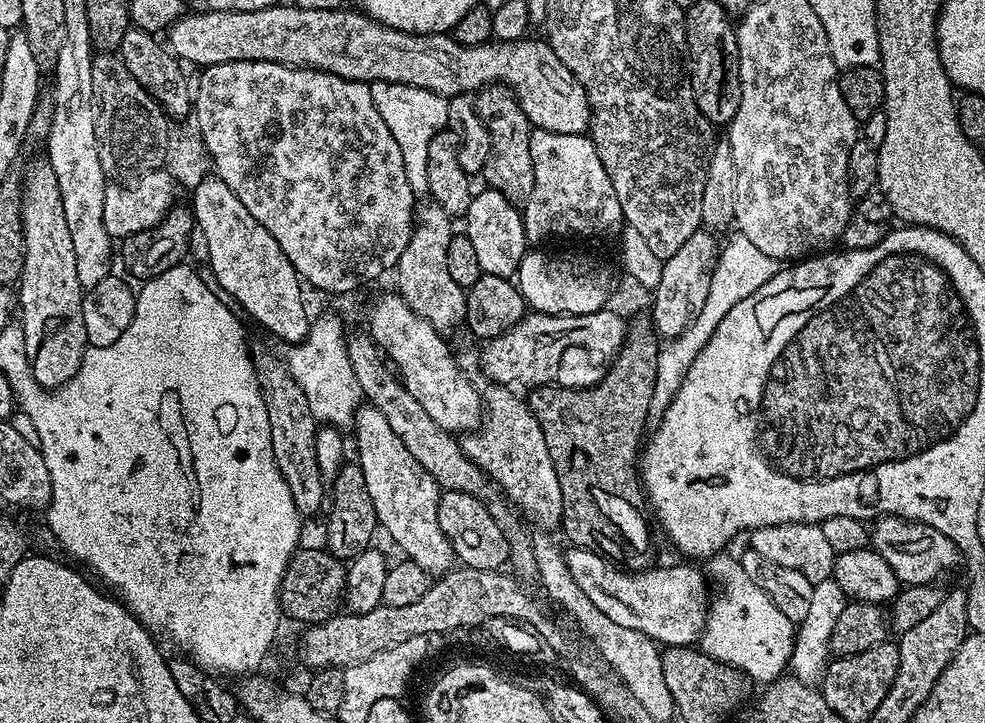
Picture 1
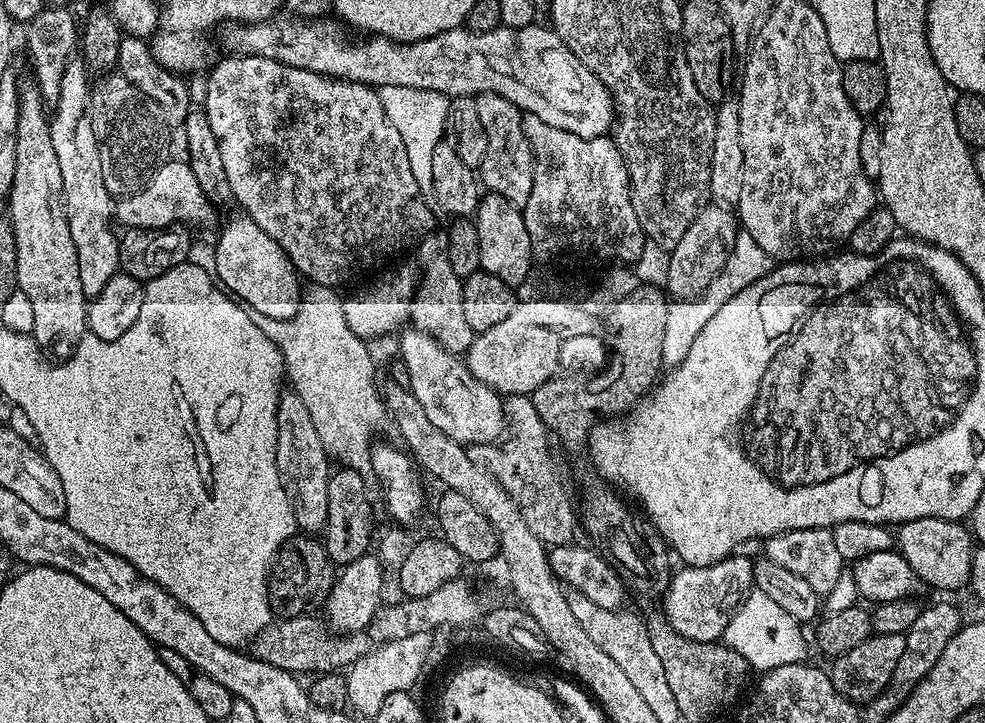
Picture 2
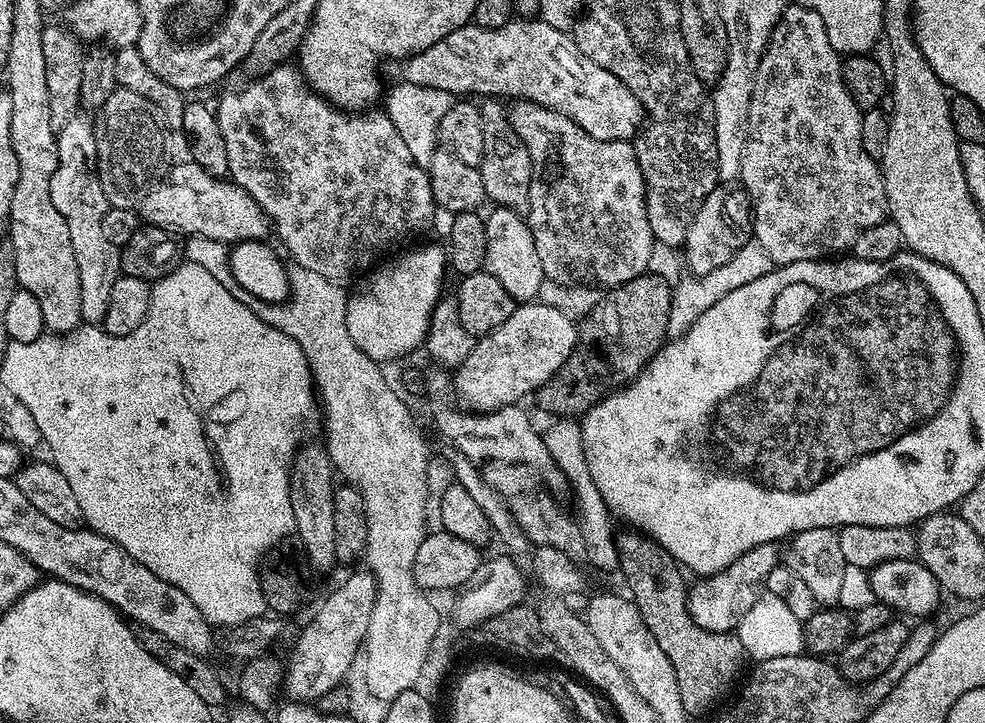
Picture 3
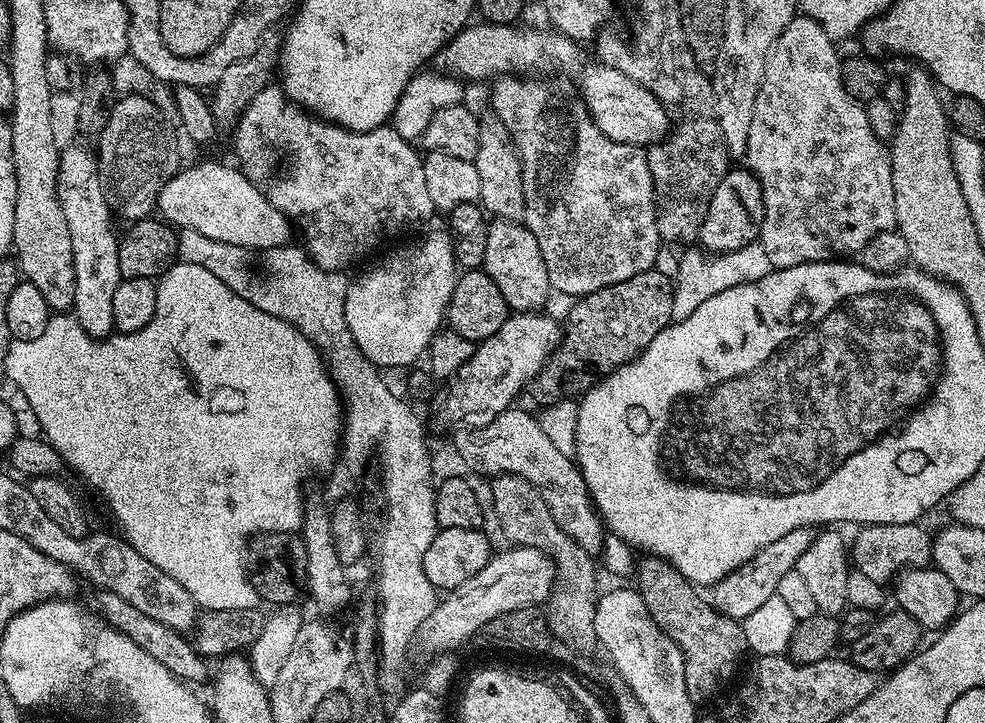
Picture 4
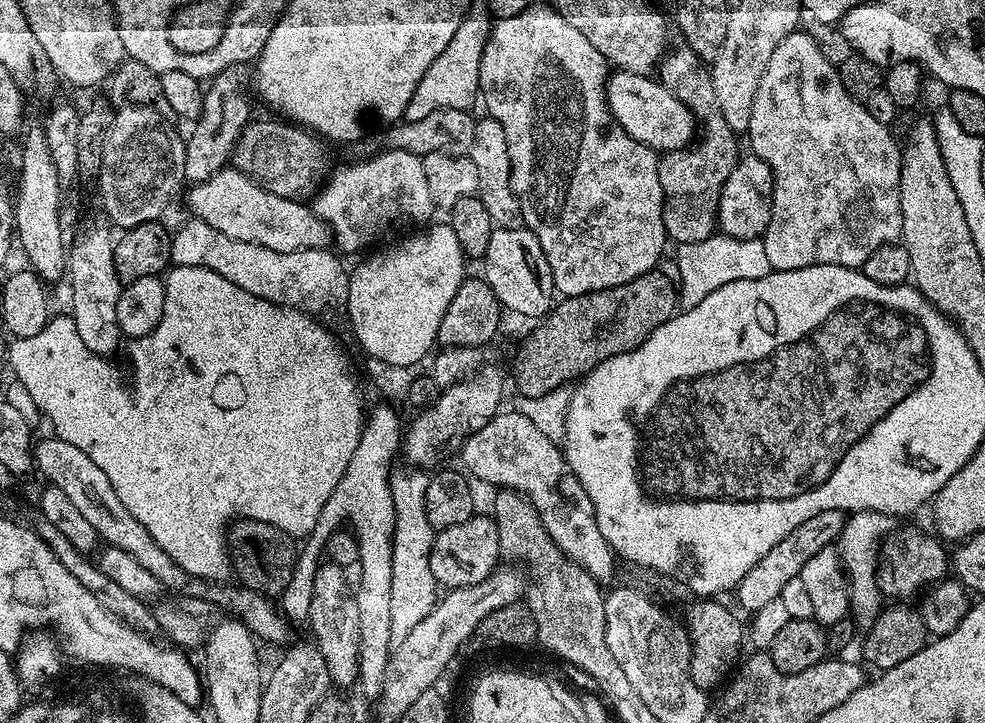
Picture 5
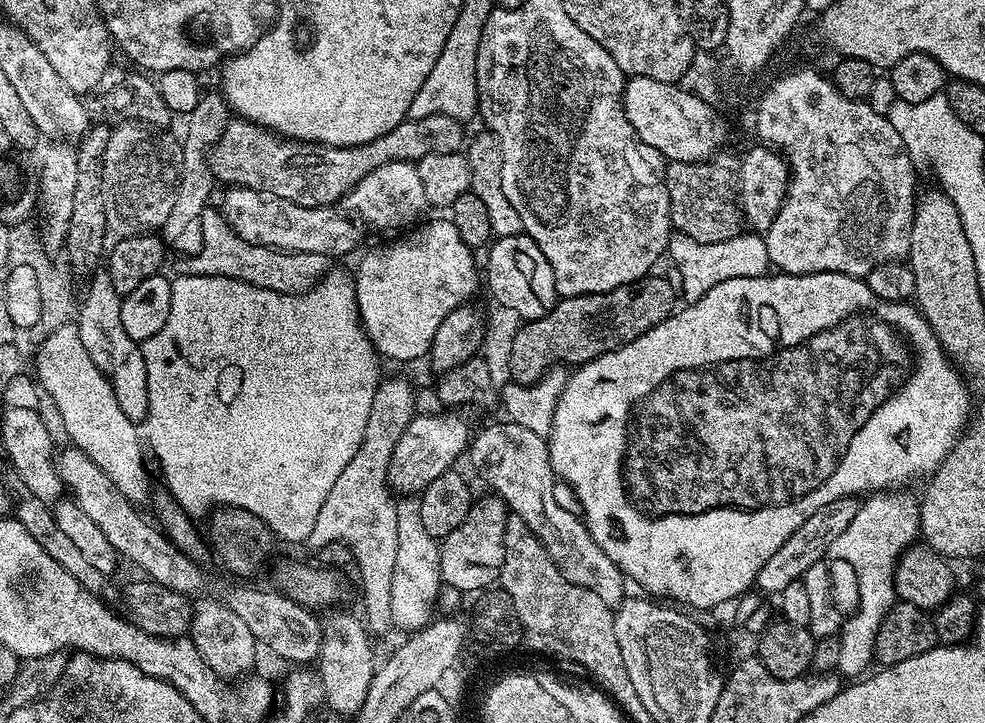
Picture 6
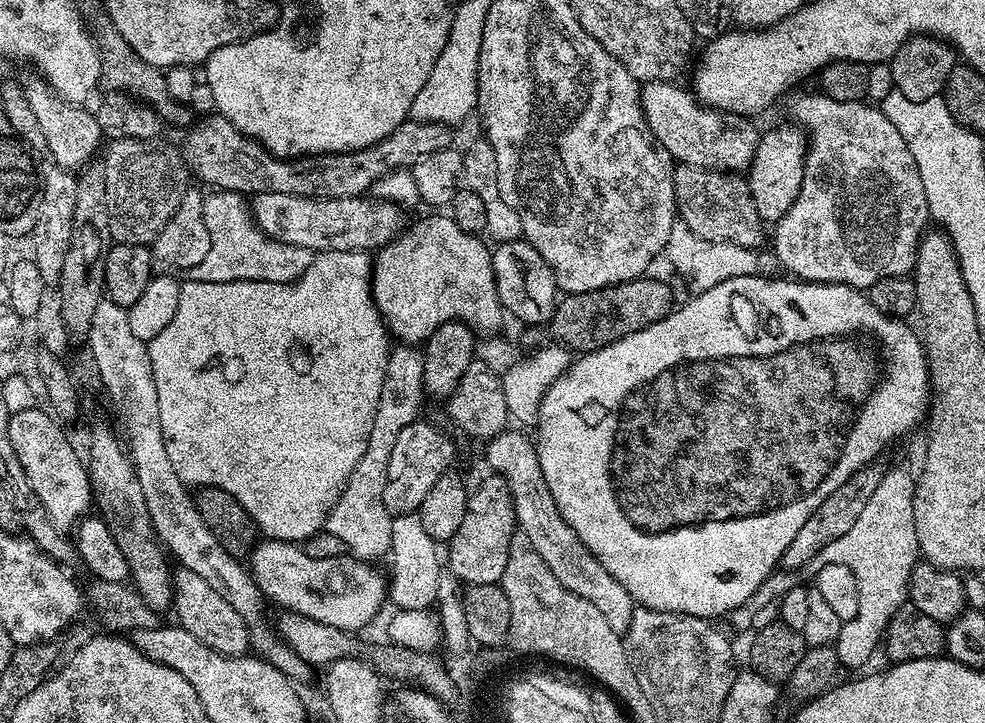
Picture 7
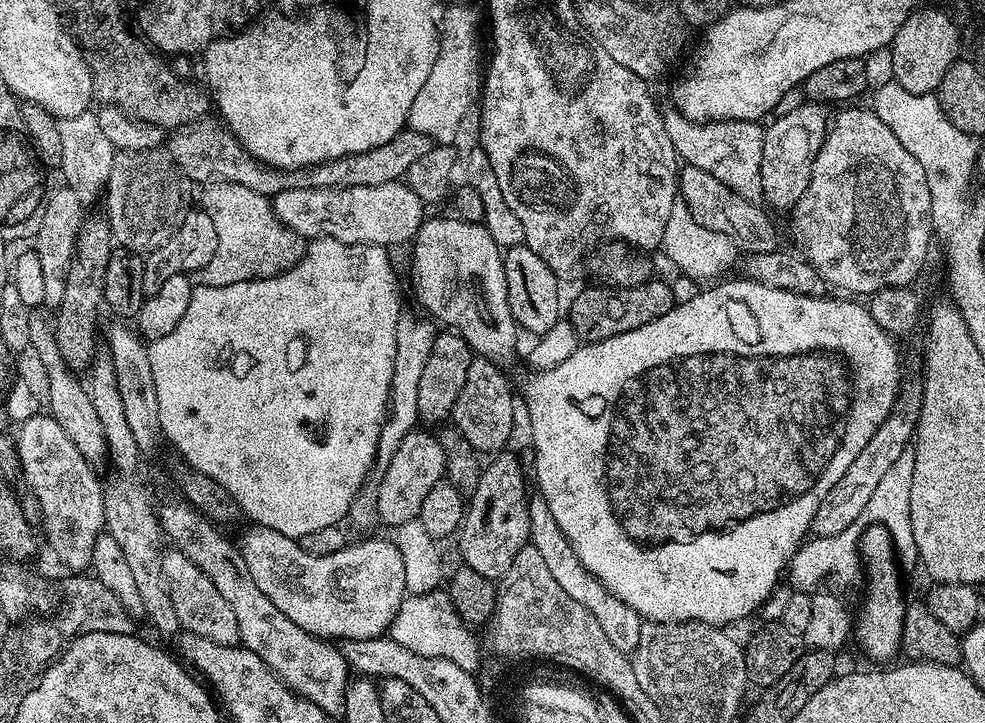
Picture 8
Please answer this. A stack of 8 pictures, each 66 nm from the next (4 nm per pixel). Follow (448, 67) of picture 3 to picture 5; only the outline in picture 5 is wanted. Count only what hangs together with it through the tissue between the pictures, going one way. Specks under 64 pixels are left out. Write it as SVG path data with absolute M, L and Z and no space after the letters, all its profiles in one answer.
M613 71L608 77L606 95L608 111L616 125L657 154L687 148L697 139L698 121L691 110L651 75Z

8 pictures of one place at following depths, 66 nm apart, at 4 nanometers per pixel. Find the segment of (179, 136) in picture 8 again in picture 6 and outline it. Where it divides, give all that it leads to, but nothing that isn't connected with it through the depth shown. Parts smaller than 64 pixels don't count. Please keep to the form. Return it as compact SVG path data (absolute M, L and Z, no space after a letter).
M430 114L427 118L405 118L401 124L394 126L390 134L382 134L382 138L374 138L374 142L362 142L358 146L330 146L315 144L305 140L291 140L289 136L279 136L261 124L239 118L229 119L226 130L218 143L208 153L208 165L212 168L213 177L224 186L234 188L248 187L250 190L262 191L276 198L289 199L298 206L307 208L327 208L336 206L344 199L344 195L366 174L374 174L378 166L386 166L386 162L406 162L411 164L426 158L426 154L454 154L461 151L466 144L465 125L446 114Z

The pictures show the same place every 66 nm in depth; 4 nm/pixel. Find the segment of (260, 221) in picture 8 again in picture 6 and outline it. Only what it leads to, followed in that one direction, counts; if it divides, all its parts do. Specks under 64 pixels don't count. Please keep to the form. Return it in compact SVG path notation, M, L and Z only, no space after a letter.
M212 206L205 208L202 214L202 238L204 245L200 252L195 256L181 255L173 262L173 273L176 276L229 276L259 288L298 296L302 292L309 292L315 284L321 283L325 272L330 268L329 257L322 254L281 252L244 241Z

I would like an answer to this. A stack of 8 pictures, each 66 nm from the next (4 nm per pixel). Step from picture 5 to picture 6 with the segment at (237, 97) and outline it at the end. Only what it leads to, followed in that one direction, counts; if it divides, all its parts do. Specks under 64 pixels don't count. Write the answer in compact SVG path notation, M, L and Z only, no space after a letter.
M205 91L200 97L198 106L187 113L188 133L182 136L182 166L180 167L180 181L174 194L174 210L170 210L170 218L166 218L162 229L162 239L169 249L176 254L195 256L202 250L202 214L209 207L212 196L214 177L212 168L208 165L208 153L226 130L230 119L230 107L227 100L219 91Z

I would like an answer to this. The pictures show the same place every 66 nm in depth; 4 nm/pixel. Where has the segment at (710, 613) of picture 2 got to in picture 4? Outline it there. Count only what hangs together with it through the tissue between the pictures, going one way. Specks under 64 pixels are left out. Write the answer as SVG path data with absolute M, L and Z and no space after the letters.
M795 528L790 530L790 534L782 534L778 542L770 542L770 546L758 550L753 560L748 560L730 574L726 574L726 578L711 585L711 605L722 615L744 621L747 616L754 614L754 610L758 610L758 606L762 606L771 596L776 595L778 582L782 582L782 574L795 569L798 558L802 558L803 551L810 546L810 542L814 542L815 537L816 532L812 528Z

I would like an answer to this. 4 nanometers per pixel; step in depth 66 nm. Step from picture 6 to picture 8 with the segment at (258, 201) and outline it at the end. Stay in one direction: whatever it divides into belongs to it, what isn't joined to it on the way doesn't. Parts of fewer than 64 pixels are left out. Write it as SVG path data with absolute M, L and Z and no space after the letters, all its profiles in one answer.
M406 182L349 188L291 188L272 198L275 214L284 225L305 238L332 236L347 244L407 245L426 219L426 205Z

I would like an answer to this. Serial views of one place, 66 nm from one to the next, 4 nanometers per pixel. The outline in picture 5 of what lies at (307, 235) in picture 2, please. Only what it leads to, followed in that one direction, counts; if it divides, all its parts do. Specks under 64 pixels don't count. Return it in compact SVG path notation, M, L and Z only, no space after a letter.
M389 148L380 150L377 156L372 156L369 160L348 164L334 172L325 179L310 207L316 217L324 221L332 231L335 247L341 253L363 253L379 245L379 240L391 232L403 233L413 226L427 225L433 219L434 205L421 157L404 150Z

